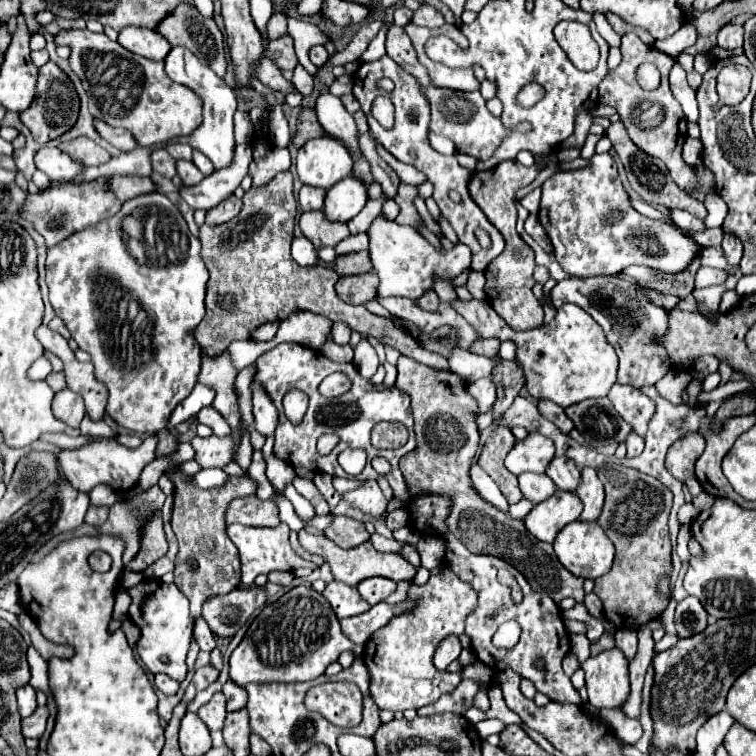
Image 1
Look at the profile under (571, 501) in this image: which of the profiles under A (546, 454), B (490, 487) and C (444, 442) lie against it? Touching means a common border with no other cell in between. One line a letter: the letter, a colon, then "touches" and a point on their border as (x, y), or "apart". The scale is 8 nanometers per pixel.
A: apart
B: apart
C: touches (534, 535)

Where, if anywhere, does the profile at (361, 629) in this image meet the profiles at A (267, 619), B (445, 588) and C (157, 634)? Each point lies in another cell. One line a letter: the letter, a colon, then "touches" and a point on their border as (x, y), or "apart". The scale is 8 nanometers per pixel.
A: touches (347, 636)
B: touches (392, 618)
C: apart

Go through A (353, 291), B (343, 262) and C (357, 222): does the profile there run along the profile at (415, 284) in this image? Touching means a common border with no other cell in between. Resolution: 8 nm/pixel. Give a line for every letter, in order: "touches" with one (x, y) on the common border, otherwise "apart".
A: touches (377, 283)
B: touches (371, 260)
C: touches (372, 222)

